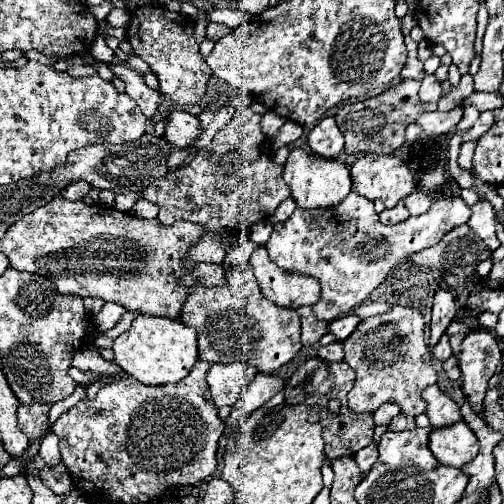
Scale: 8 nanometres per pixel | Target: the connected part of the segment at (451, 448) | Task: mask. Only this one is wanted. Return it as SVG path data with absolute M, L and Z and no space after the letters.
M458 421L452 427L432 429L428 447L442 465L450 467L462 467L478 453L476 435L464 425L464 421Z

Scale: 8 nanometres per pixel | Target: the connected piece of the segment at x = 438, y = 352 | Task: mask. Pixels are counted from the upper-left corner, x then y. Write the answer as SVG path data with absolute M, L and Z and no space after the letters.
M442 335L442 339L438 341L438 345L432 349L432 353L434 353L434 357L438 361L446 361L446 359L452 357L452 349L450 349L450 343L448 343L448 335Z

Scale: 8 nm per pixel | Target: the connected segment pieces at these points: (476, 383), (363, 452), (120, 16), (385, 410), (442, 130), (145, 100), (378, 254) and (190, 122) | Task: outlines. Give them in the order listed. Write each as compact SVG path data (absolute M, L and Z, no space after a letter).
M478 329L470 331L460 345L458 367L462 371L462 391L468 397L472 409L474 403L482 403L486 395L488 379L494 375L496 365L500 363L500 349L490 331Z
M370 443L368 447L360 449L360 453L354 455L354 459L356 459L356 463L358 463L358 467L362 469L364 475L372 469L372 465L376 463L376 457L378 457L378 447L376 447L376 443Z
M113 8L106 20L114 27L124 27L130 21L130 12L127 9Z
M388 401L388 403L380 405L380 409L374 413L374 423L376 423L376 425L386 425L386 423L390 423L392 417L396 417L398 413L400 413L400 407L398 407L396 403Z
M456 107L448 113L442 113L442 111L430 111L430 113L424 113L420 115L420 119L416 123L422 125L424 133L430 135L430 137L438 137L438 135L446 135L446 133L452 133L454 127L460 123L464 115L464 109Z
M110 63L110 69L114 71L116 77L120 77L124 83L126 83L126 93L138 103L140 111L152 119L156 117L158 113L158 107L160 107L160 93L150 89L146 83L144 83L144 77L138 75L138 71L126 67L126 65L116 65L116 63Z
M352 191L340 205L332 209L296 209L294 215L282 225L280 231L274 231L266 243L270 259L288 273L300 273L308 277L316 277L322 285L322 299L312 307L314 315L324 321L334 321L340 315L350 313L352 307L358 307L378 285L384 283L388 271L392 265L396 265L398 259L406 259L410 253L422 251L426 247L436 245L446 233L450 233L454 227L468 223L470 219L470 207L460 197L440 197L436 199L430 209L420 217L408 217L404 223L398 225L384 225L378 219L378 213L372 207L372 201L366 197L360 197L356 191Z
M172 109L166 113L166 141L178 149L188 149L196 143L196 139L202 135L202 127L196 115L182 111L182 109Z

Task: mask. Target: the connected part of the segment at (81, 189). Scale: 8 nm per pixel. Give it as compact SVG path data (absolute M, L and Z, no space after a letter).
M78 181L78 183L72 183L72 185L68 185L68 187L62 191L62 197L76 201L76 199L82 199L82 197L84 197L84 195L86 195L90 189L92 189L92 187L90 187L88 183L84 183L84 181Z

